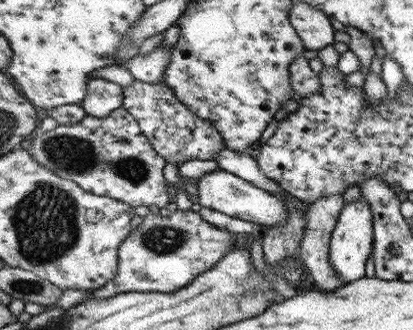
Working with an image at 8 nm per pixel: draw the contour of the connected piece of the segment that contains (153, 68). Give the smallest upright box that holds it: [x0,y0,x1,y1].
[125,47,171,85]

